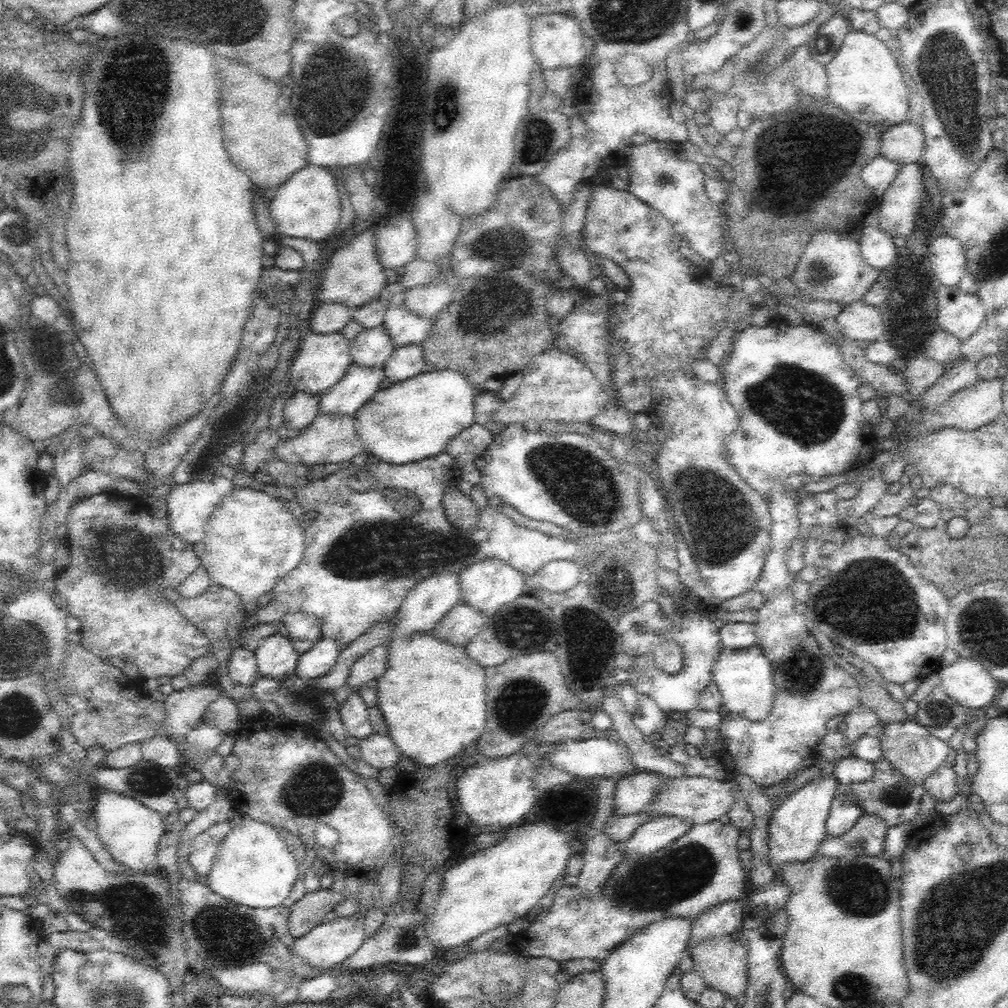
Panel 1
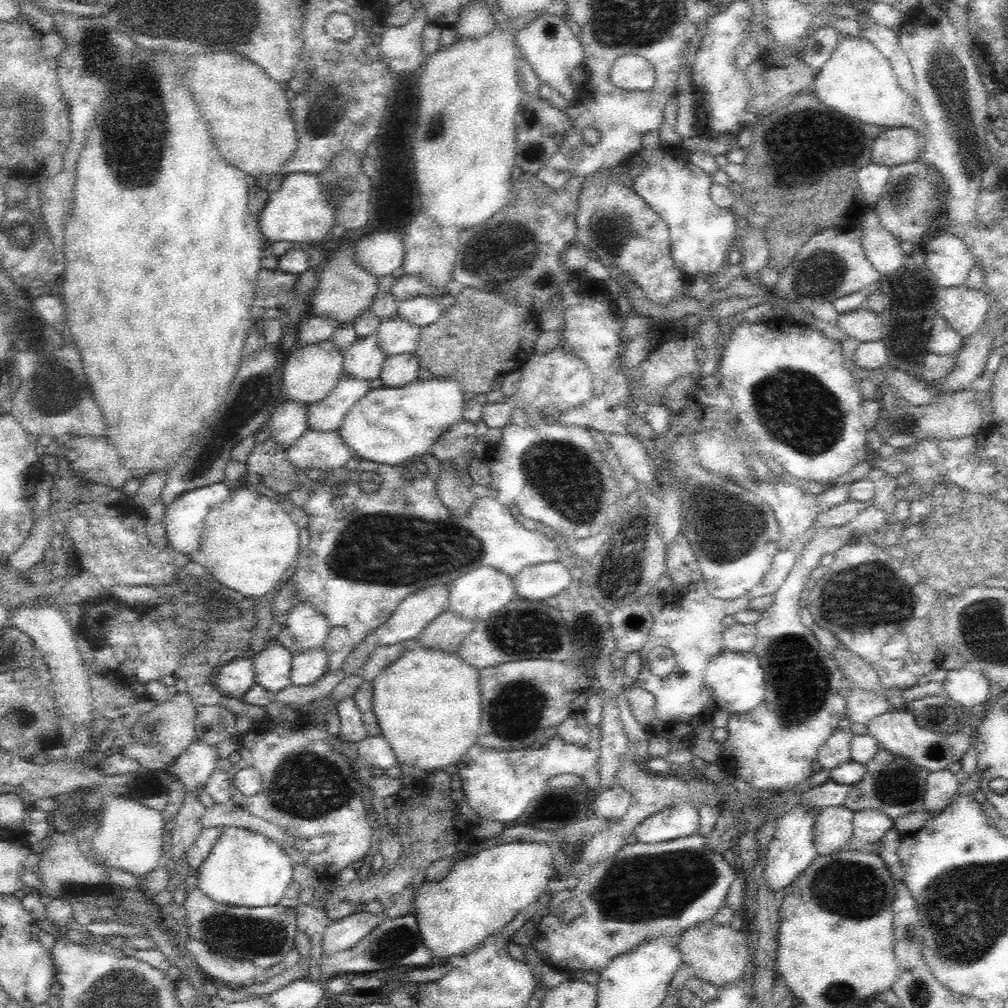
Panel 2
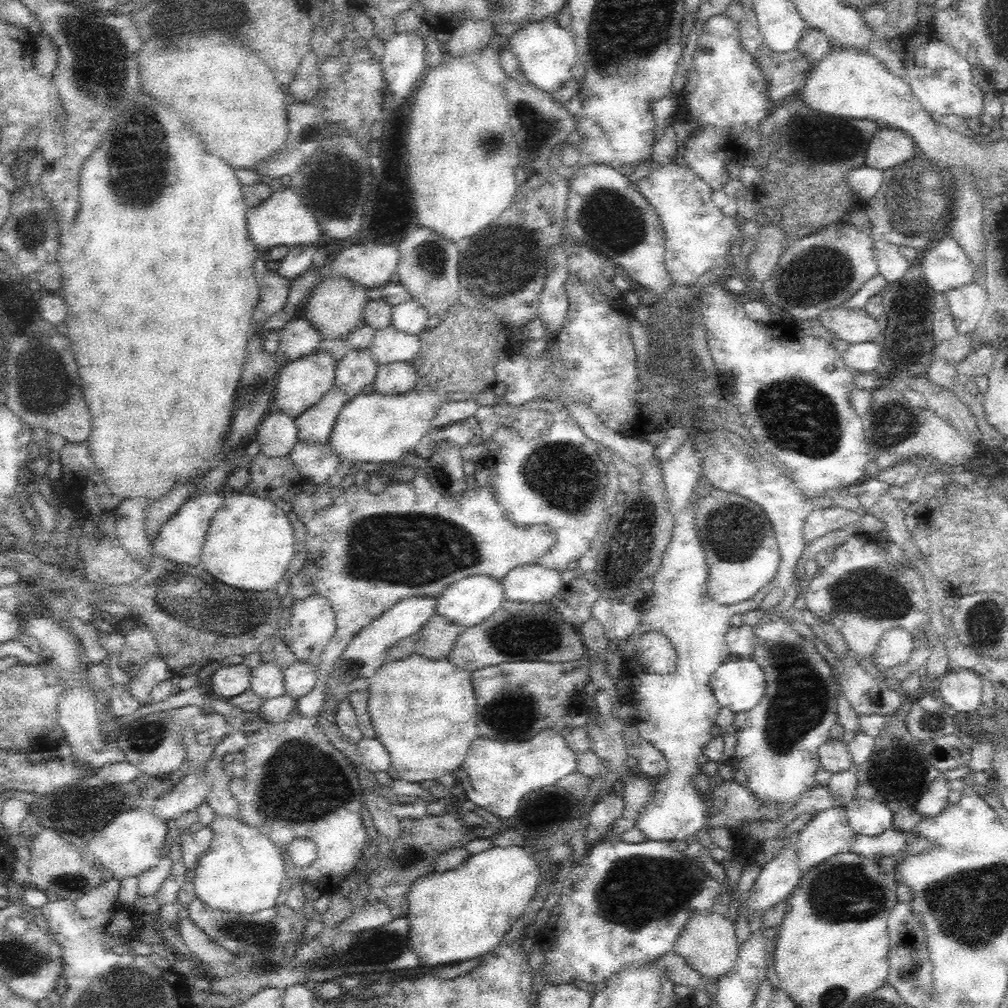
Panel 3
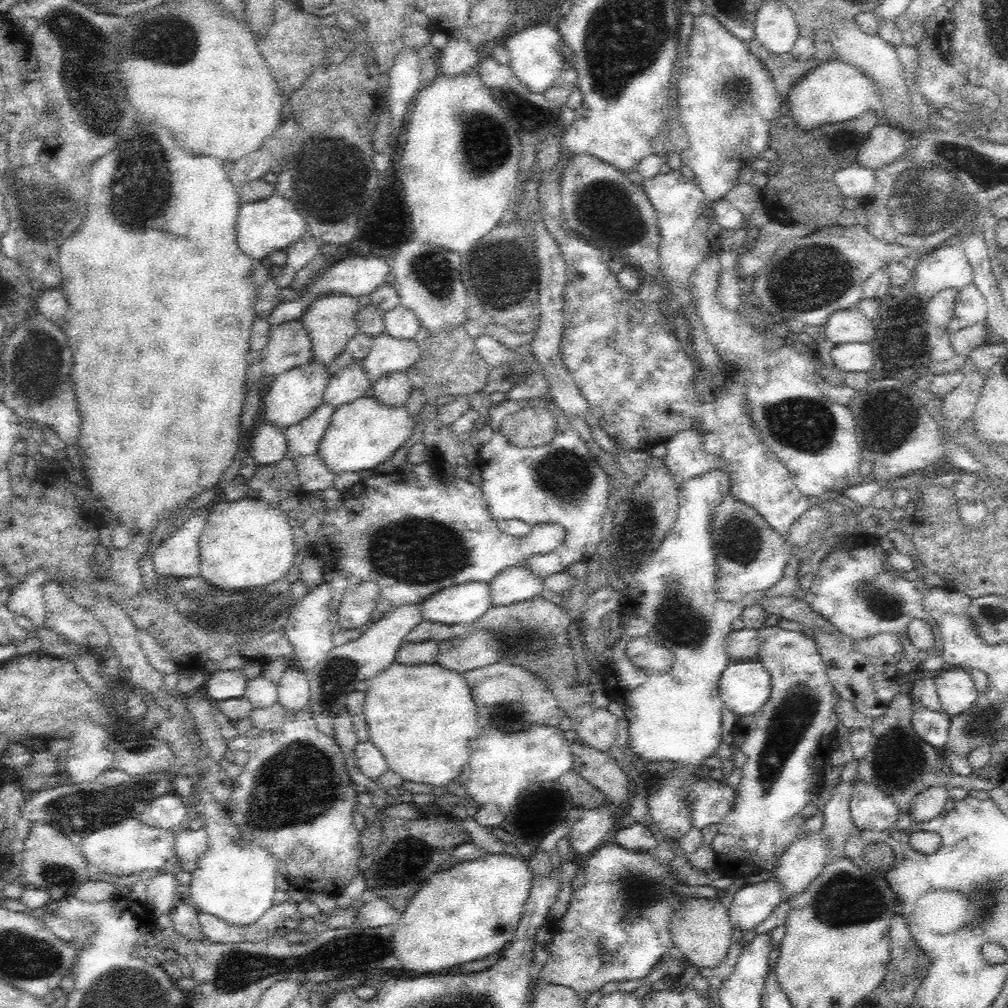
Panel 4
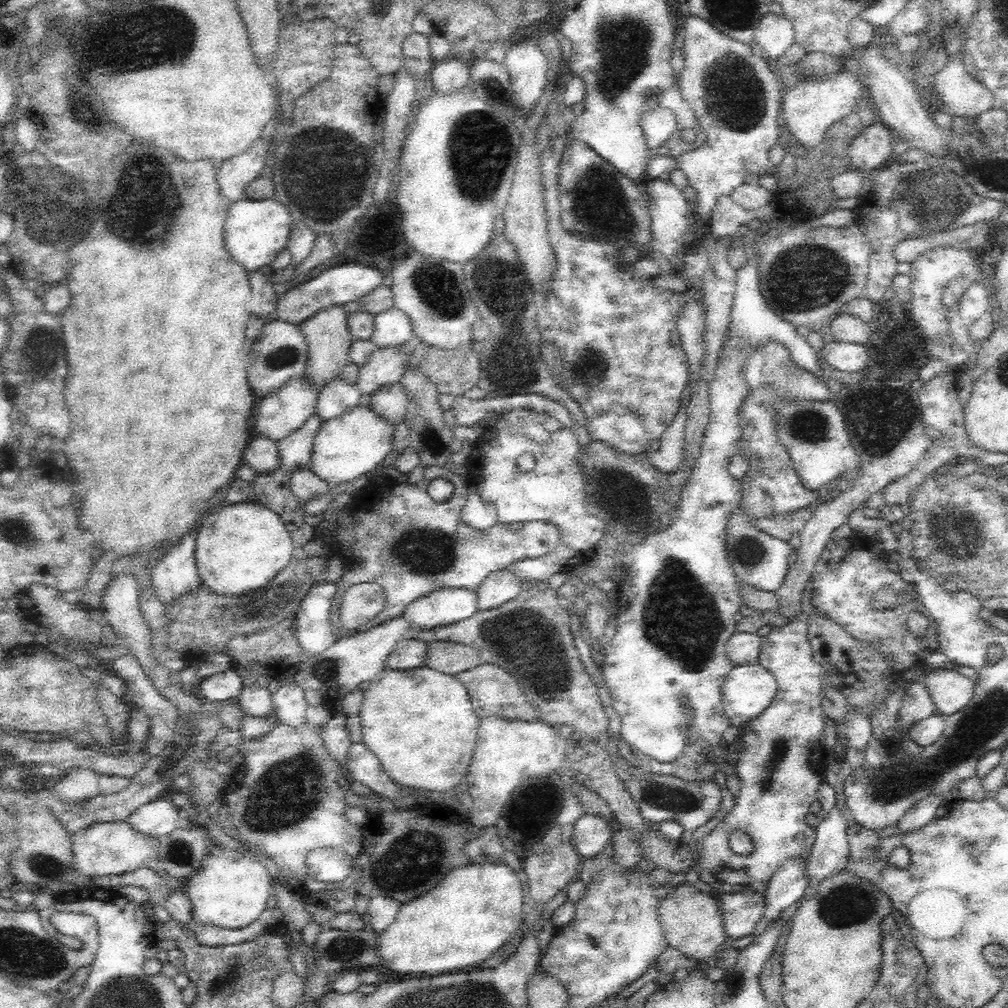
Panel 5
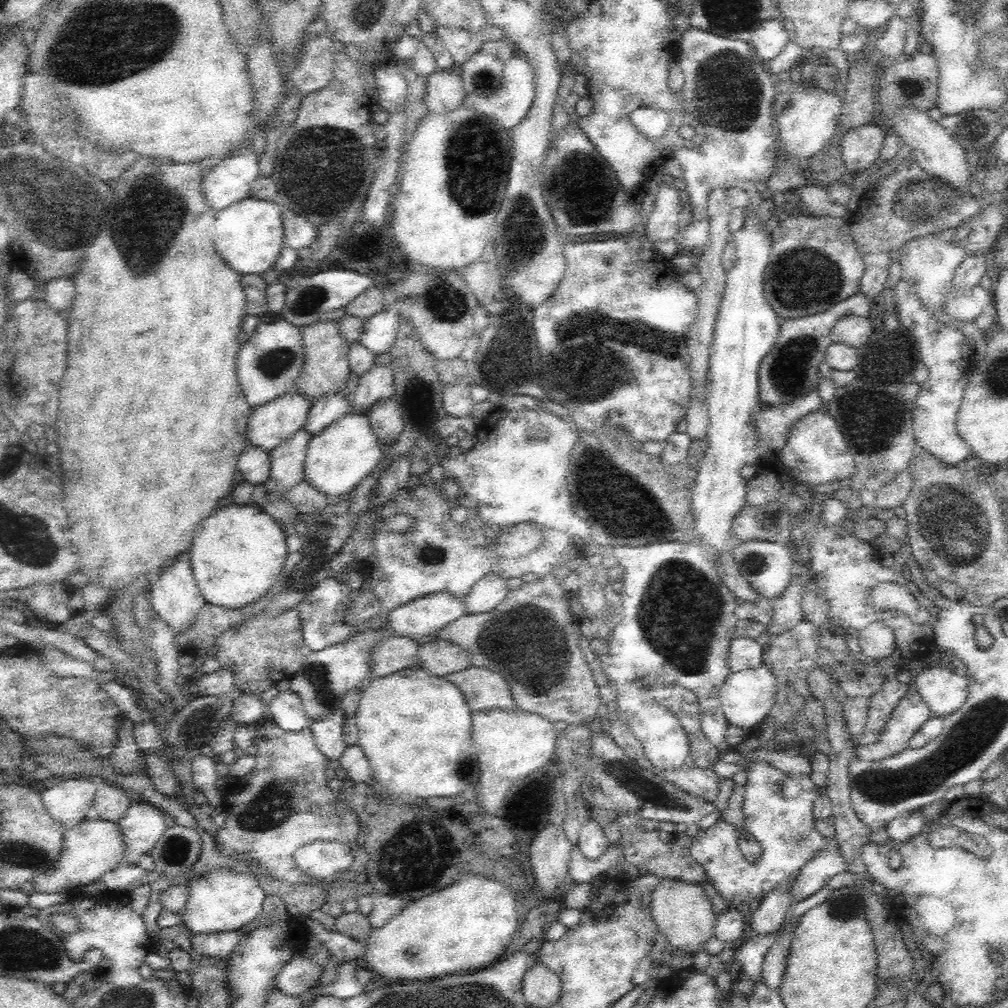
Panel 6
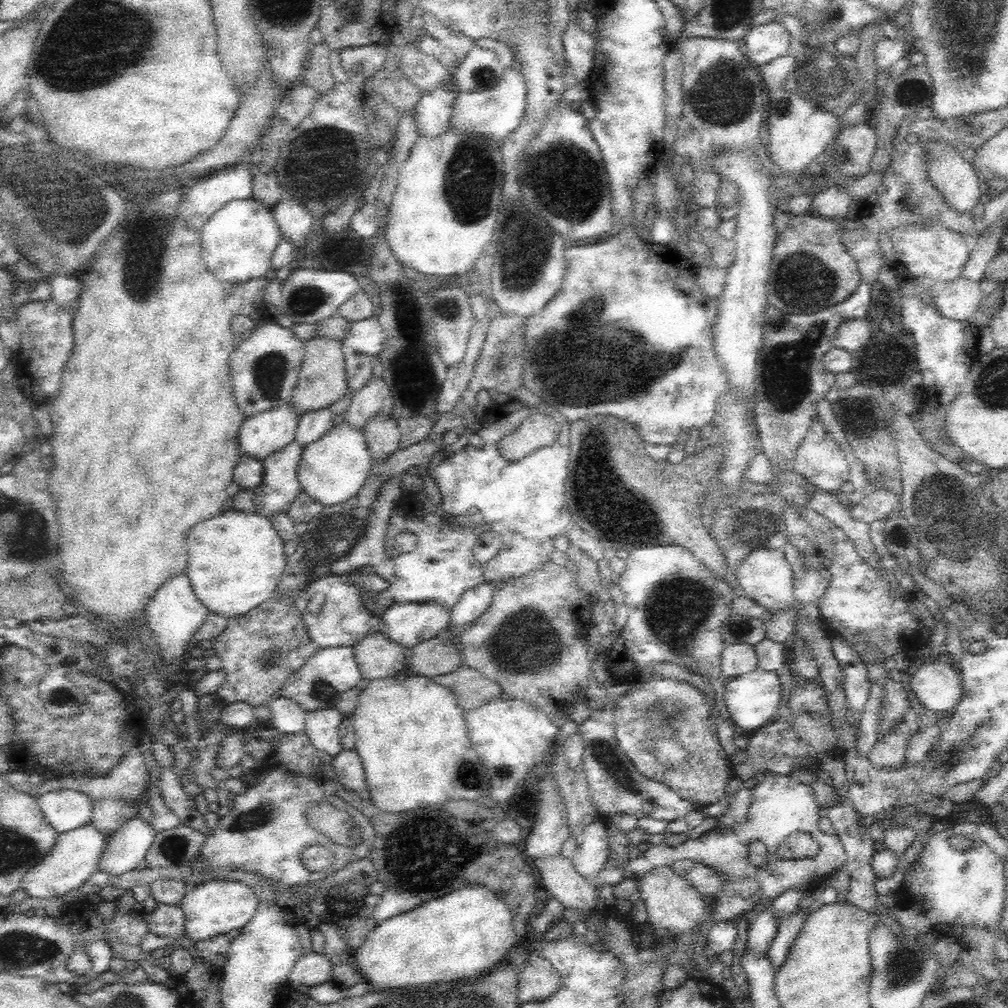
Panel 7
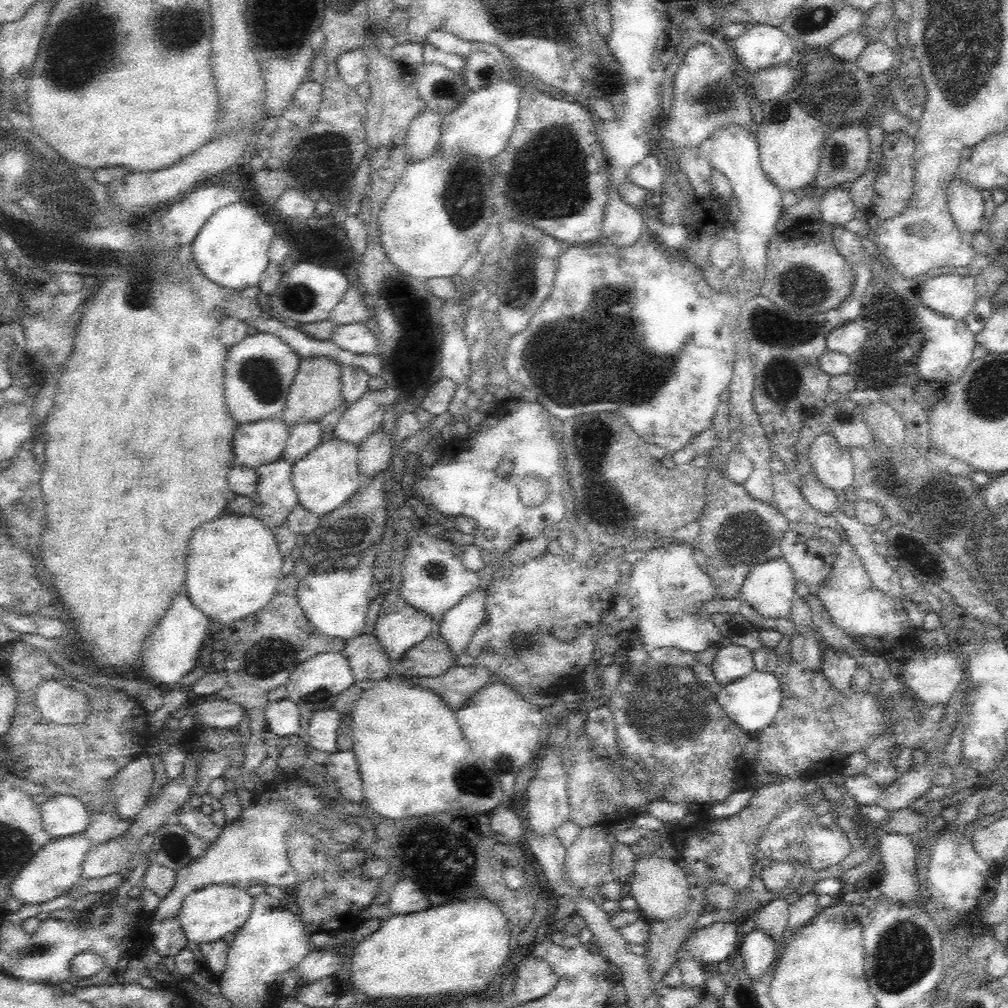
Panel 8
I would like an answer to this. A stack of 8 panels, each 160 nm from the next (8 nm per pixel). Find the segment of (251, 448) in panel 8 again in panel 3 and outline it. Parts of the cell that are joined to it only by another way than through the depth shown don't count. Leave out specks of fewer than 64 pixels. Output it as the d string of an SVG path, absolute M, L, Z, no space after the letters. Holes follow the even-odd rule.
M318 350L311 355L291 360L279 370L274 388L273 408L296 418L314 406L333 387L337 362L330 354Z

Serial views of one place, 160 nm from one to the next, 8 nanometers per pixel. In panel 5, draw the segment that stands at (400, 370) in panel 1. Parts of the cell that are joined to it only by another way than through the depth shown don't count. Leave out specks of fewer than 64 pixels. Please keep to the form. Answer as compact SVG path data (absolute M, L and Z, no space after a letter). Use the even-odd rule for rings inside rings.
M399 382L379 388L374 394L371 394L369 403L370 409L376 415L386 419L388 423L394 426L404 422L407 406L408 395L406 395Z

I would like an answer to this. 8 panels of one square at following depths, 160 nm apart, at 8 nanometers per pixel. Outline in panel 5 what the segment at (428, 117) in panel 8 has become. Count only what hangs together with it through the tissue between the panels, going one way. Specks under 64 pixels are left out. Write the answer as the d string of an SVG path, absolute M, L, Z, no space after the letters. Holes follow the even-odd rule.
M449 56L434 63L430 81L436 93L452 94L466 89L470 78L470 61Z

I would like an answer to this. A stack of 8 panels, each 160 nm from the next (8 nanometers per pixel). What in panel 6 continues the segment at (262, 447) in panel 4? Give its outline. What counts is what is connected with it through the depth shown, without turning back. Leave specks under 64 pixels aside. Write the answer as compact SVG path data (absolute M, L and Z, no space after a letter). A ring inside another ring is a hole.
M248 446L238 456L237 472L240 472L246 483L262 486L269 480L271 461L269 452L256 446Z

